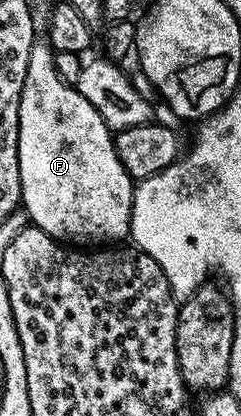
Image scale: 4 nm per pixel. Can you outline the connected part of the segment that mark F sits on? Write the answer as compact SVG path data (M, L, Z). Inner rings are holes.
M35 40L32 51L28 55L28 71L24 79L24 87L20 95L20 111L18 112L18 162L20 163L20 183L22 191L20 194L20 205L24 210L27 218L32 222L33 228L43 229L49 237L56 241L69 243L71 246L82 245L78 247L106 247L111 243L122 243L130 237L130 220L132 219L132 207L134 206L135 182L132 180L130 173L120 163L118 152L114 146L114 133L109 125L106 125L105 119L96 111L84 95L73 85L69 85L63 77L58 74L58 68L54 62L56 50L49 40Z

